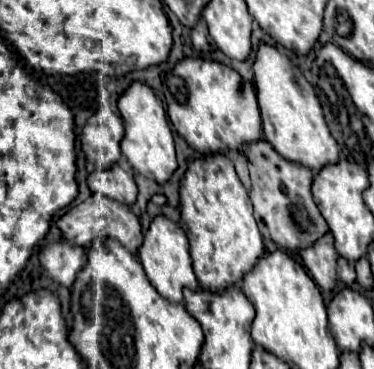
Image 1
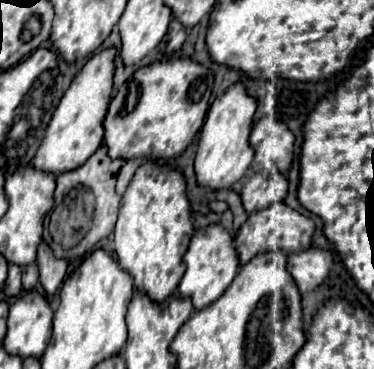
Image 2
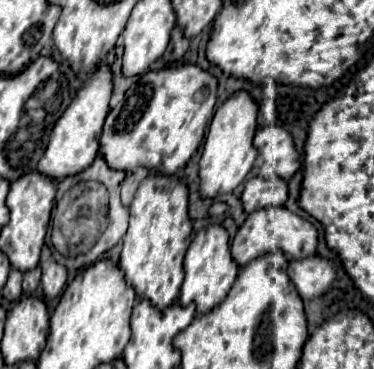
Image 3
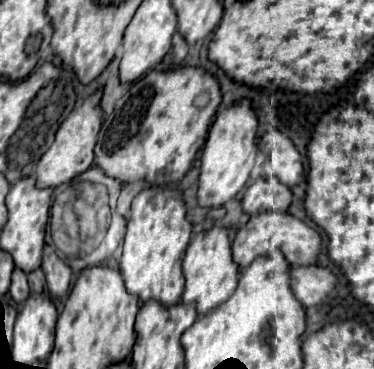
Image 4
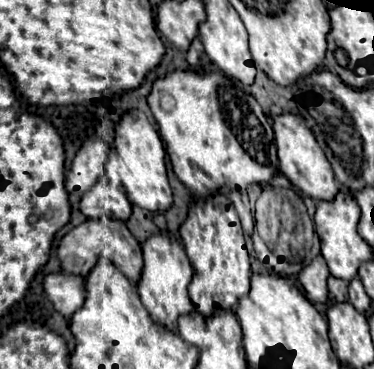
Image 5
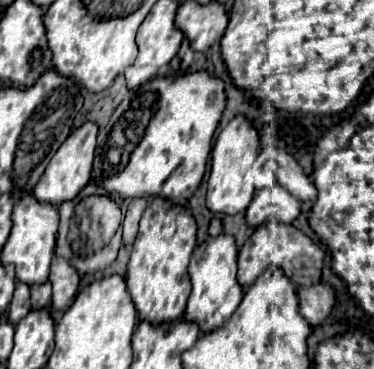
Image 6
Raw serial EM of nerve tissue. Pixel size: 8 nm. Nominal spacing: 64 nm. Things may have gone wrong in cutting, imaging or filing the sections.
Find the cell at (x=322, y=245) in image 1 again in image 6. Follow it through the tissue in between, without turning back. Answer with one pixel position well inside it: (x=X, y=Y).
(x=65, y=279)

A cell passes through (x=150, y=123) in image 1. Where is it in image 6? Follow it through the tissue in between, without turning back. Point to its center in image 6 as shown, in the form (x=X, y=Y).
(x=231, y=191)

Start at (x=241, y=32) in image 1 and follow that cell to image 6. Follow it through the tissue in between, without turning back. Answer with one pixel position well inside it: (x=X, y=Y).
(x=159, y=42)

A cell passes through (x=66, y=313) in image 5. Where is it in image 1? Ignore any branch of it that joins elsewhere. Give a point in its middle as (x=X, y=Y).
(x=61, y=261)

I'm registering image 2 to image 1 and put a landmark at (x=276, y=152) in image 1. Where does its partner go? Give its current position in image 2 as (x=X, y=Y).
(x=93, y=151)

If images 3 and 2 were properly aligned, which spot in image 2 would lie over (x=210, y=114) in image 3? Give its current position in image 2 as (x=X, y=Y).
(x=207, y=113)

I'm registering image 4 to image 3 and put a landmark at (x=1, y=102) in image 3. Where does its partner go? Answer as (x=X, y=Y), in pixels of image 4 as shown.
(x=1, y=103)

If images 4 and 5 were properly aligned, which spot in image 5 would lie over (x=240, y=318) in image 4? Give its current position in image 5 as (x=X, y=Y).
(x=137, y=330)

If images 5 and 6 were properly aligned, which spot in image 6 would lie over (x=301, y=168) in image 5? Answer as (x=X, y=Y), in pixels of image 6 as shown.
(x=71, y=169)

